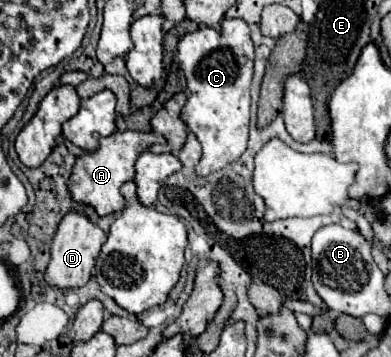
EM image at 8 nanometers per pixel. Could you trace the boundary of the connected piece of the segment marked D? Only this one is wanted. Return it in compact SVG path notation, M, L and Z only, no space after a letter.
M68 213L60 225L58 231L52 239L52 247L50 247L50 263L44 271L44 279L48 285L60 287L60 289L76 289L82 287L90 281L92 277L92 269L94 269L94 261L100 255L100 249L106 241L106 235L100 227L96 227L94 223L90 223L84 215L78 213Z

